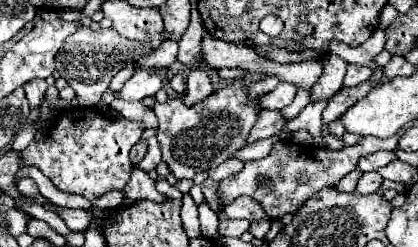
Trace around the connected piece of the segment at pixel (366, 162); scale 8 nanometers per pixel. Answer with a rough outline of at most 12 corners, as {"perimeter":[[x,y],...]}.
{"perimeter":[[376,151],[362,157],[360,171],[378,171],[396,159],[394,151]]}

